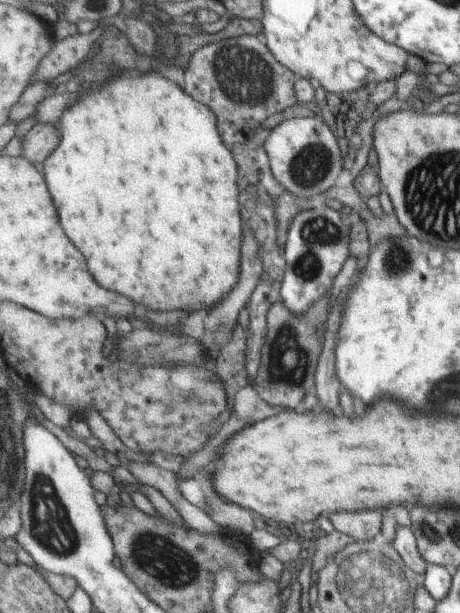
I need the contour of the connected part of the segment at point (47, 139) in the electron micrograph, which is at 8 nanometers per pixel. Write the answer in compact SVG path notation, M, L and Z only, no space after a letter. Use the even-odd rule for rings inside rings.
M36 124L23 137L22 156L34 163L45 163L59 143L56 124Z

